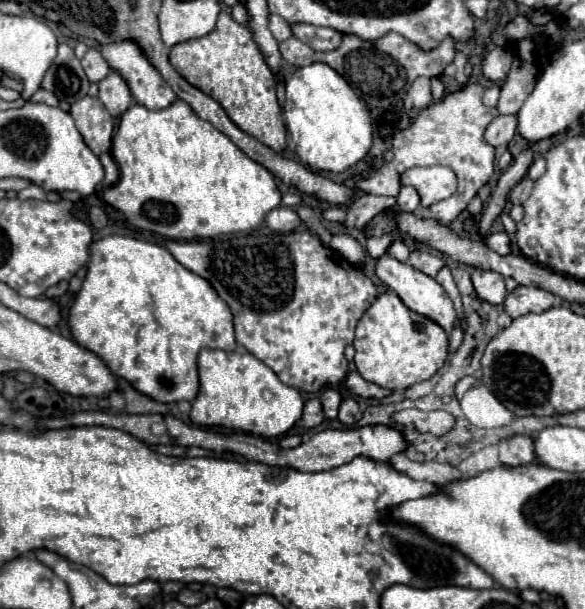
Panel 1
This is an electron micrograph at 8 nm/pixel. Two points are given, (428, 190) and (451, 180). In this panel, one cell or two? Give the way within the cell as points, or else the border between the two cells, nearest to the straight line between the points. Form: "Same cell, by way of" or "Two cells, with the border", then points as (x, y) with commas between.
Same cell, by way of (437, 183)

